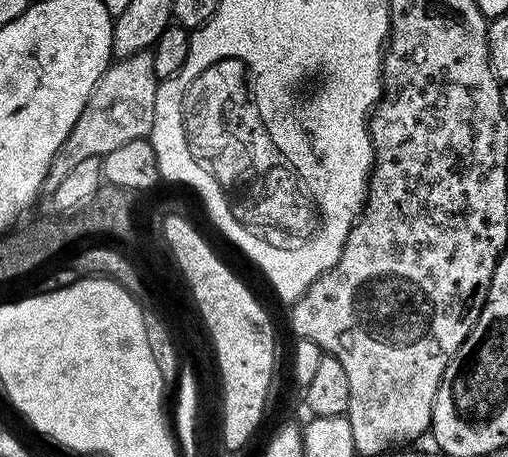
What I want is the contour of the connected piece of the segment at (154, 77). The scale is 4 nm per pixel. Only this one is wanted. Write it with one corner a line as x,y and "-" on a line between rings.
150,51
116,59
103,73
97,86
93,86
93,94
89,94
85,110
81,110
73,130
69,130
69,138
63,144
63,149
51,164
47,184
59,184
61,178
65,178
65,174
69,174
69,170
73,170
73,166
79,165
85,158
102,158
117,150
117,146
125,146
125,142
150,137
153,106
157,102
160,83
159,75
153,70

